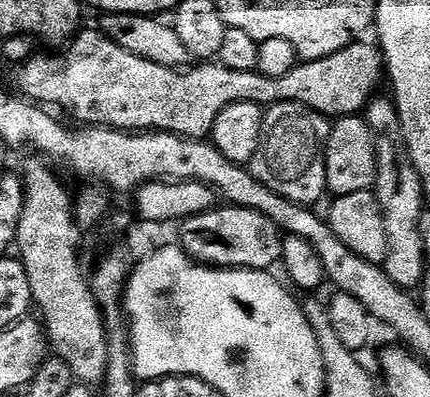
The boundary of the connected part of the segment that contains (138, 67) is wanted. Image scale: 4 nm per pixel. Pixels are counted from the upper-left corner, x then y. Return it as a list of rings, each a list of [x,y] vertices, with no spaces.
[[[96,28],[81,29],[71,39],[68,48],[64,58],[33,56],[23,63],[19,67],[19,93],[37,104],[53,102],[64,110],[72,110],[80,124],[111,126],[114,130],[129,132],[163,132],[201,140],[211,135],[214,120],[218,120],[218,112],[235,102],[252,102],[261,108],[277,106],[280,102],[301,102],[332,120],[341,116],[359,115],[377,97],[379,90],[376,89],[379,88],[380,81],[383,83],[386,78],[384,54],[379,45],[372,43],[371,46],[368,40],[355,42],[353,46],[342,48],[342,52],[331,54],[322,60],[301,61],[290,72],[286,72],[286,76],[277,78],[262,76],[259,70],[234,72],[234,68],[226,68],[216,60],[204,60],[183,69],[164,67],[128,52]]]

